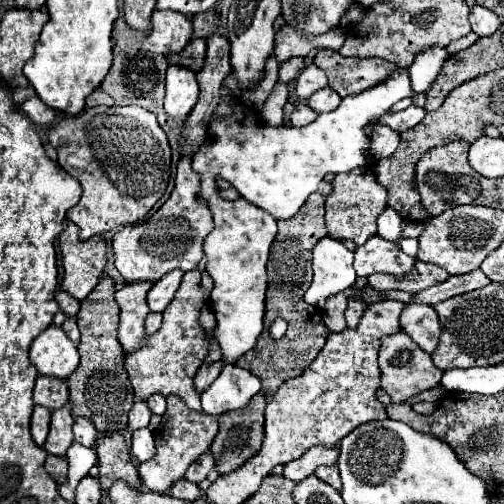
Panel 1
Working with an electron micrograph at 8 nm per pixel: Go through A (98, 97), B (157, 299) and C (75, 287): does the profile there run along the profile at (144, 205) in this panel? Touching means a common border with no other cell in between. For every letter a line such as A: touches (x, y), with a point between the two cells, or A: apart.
A: touches (99, 105)
B: apart
C: touches (78, 232)

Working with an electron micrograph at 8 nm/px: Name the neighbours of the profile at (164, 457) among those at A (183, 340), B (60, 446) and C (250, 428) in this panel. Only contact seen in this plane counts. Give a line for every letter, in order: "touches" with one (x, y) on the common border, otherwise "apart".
A: touches (184, 403)
B: apart
C: touches (216, 433)

